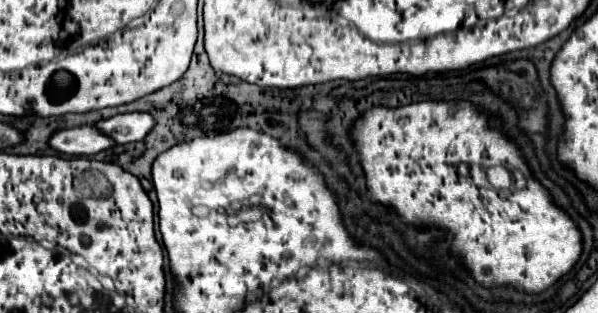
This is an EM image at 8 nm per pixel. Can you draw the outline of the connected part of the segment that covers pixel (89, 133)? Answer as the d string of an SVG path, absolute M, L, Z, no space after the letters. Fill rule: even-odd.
M81 126L81 128L71 128L53 134L49 146L69 156L93 156L117 144L115 140L111 140L111 136L103 134L95 126Z

